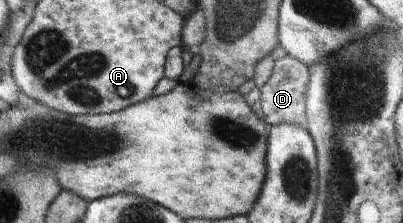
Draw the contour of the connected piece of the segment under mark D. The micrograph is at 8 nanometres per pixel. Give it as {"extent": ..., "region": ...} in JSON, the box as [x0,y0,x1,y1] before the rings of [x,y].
{"extent":[260,55,309,131],"region":[[[289,55],[274,61],[271,77],[265,85],[260,87],[260,110],[263,111],[263,119],[268,125],[293,123],[308,131],[306,101],[309,76],[308,67]]]}

